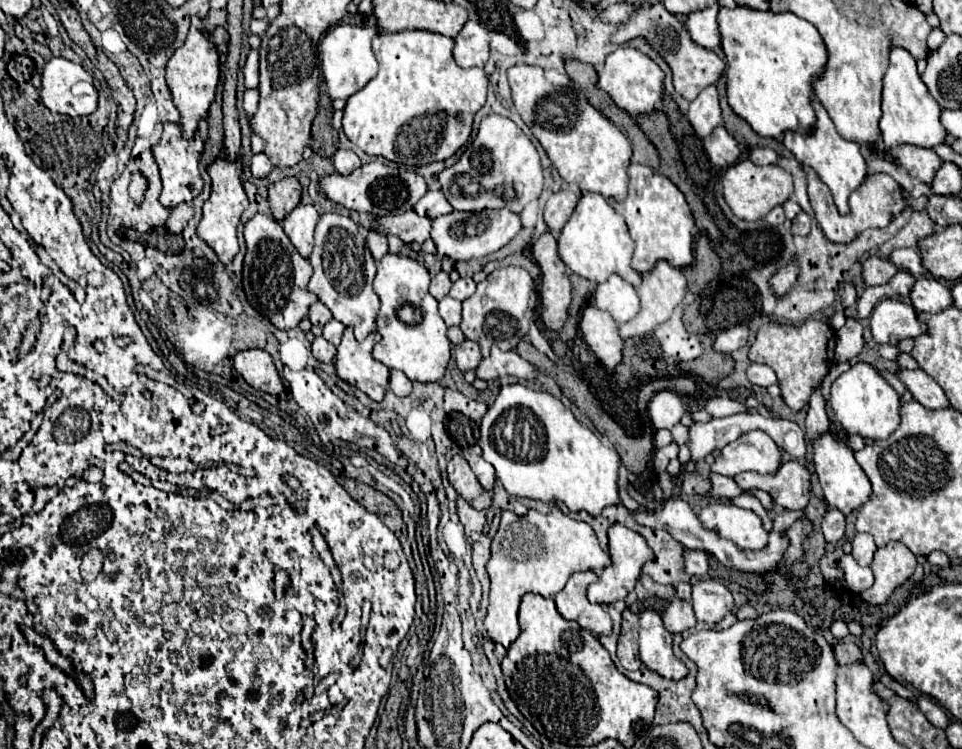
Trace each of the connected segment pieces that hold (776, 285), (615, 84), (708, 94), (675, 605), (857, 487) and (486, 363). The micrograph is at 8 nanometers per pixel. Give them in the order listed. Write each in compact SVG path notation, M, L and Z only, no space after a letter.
M789 265L785 269L781 269L773 279L771 279L771 287L779 297L785 297L789 293L789 289L795 285L799 277L799 267L797 265Z
M623 45L607 57L605 67L599 71L597 85L609 93L609 97L615 101L619 109L627 111L631 117L639 117L639 115L651 115L659 107L663 99L663 81L665 81L665 75L655 61Z
M709 85L697 95L697 99L689 107L687 119L701 139L707 137L717 125L723 123L721 109L719 109L719 95L717 95L715 85Z
M673 599L663 613L663 623L665 623L665 629L669 629L669 633L681 633L681 631L693 629L697 621L695 621L691 603Z
M825 433L823 437L819 437L813 445L813 461L815 461L815 471L817 471L817 477L819 477L819 483L823 487L823 495L825 499L835 505L845 517L851 513L851 511L859 511L861 505L865 501L869 501L871 497L871 481L869 477L865 475L865 471L857 465L855 457L853 457L853 451L843 443L843 441L837 441L837 437L833 437L833 433Z
M491 349L491 355L481 361L477 367L477 377L491 381L503 375L513 375L521 381L535 381L537 369L525 361L523 357L517 355L517 351L501 351L501 349Z

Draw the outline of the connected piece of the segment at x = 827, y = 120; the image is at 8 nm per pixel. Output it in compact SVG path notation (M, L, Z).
M813 99L813 109L817 113L817 123L815 123L813 133L811 135L785 133L785 141L783 143L795 155L795 159L801 165L807 165L807 167L811 167L817 173L817 177L829 187L839 213L847 215L849 213L849 203L847 203L849 195L865 181L865 177L867 177L867 163L865 163L865 159L863 159L863 155L859 151L859 145L853 143L853 141L845 141L837 133L831 117L827 115L827 111L823 109L823 105L817 99Z

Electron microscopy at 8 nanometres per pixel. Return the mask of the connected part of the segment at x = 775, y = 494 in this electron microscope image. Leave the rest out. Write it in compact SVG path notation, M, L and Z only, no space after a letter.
M787 461L773 477L761 477L759 473L739 473L735 477L743 491L763 489L773 501L785 509L805 509L811 497L811 473L801 461Z

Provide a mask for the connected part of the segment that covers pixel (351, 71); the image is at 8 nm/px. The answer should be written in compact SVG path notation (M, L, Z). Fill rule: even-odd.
M341 23L325 33L323 41L319 43L319 57L331 99L349 99L353 93L363 89L377 75L377 59L373 55L371 46L376 33L376 26L353 27Z

